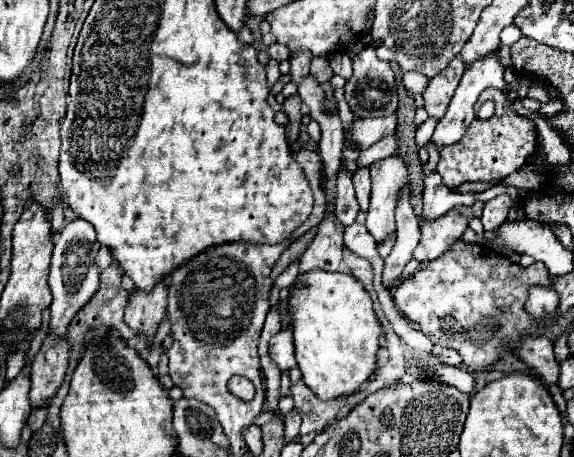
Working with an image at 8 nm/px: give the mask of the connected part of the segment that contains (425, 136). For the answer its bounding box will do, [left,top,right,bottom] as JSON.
[415,118,439,146]

